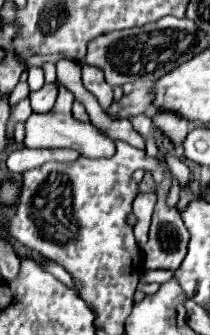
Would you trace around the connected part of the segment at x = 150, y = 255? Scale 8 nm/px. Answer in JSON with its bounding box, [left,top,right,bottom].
[142,170,188,272]

